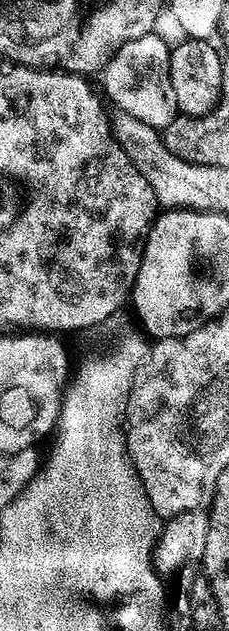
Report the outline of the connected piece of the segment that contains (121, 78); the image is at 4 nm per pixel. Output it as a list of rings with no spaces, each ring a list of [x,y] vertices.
[[[153,32],[138,40],[130,40],[130,44],[122,44],[122,48],[118,48],[118,52],[104,67],[102,77],[105,92],[108,93],[109,100],[120,109],[121,115],[147,126],[163,128],[172,123],[174,106],[166,85],[170,46],[158,35],[159,33]]]

